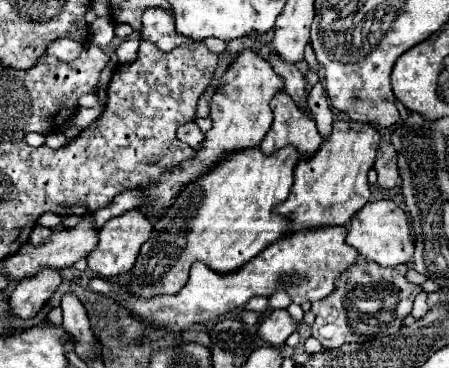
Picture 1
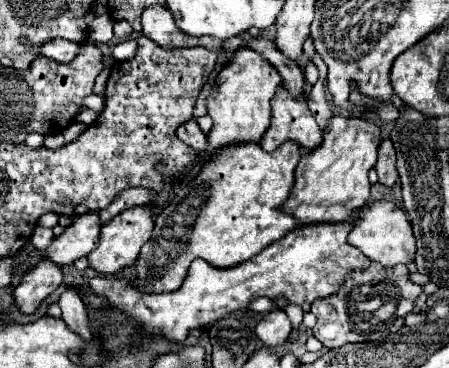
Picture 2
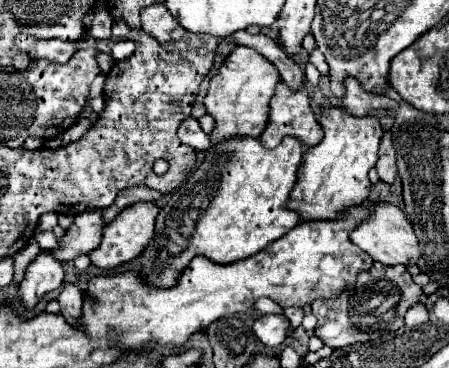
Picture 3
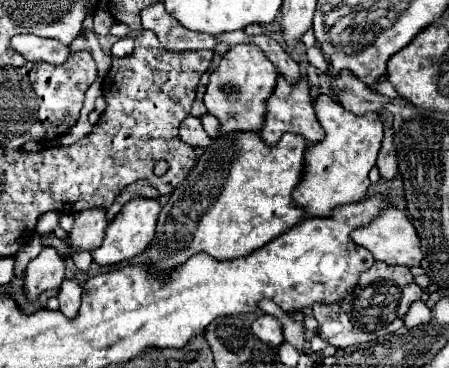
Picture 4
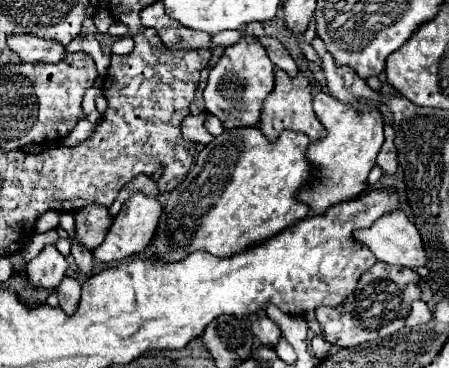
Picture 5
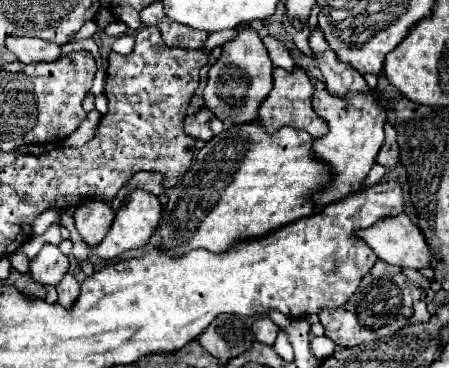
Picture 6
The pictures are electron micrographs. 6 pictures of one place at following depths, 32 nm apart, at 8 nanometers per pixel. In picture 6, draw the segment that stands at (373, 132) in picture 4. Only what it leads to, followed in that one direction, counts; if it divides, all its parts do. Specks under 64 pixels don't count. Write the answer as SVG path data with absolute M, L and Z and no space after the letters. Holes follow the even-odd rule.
M318 90L314 92L314 110L326 122L328 134L314 140L312 152L316 152L316 160L324 160L324 164L332 164L332 168L336 168L336 180L332 180L332 188L328 188L324 196L320 196L320 192L312 196L316 210L322 210L324 206L364 188L362 180L368 176L372 164L376 164L378 150L384 142L386 112L380 106L378 90L372 90L372 94L352 94L348 98L336 98L326 90Z

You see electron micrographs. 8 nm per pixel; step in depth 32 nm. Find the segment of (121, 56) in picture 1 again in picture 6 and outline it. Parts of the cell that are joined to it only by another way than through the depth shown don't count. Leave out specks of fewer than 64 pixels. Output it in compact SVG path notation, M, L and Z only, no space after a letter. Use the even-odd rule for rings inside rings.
M120 36L112 44L112 50L118 54L130 54L132 48L134 48L134 36Z

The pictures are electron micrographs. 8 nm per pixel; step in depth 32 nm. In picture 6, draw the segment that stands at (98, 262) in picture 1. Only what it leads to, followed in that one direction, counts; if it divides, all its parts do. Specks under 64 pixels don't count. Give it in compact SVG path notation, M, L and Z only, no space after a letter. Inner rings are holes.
M134 190L128 196L128 200L122 202L120 210L116 212L116 218L114 218L106 238L102 240L102 244L98 244L92 252L102 260L114 260L114 258L120 258L128 250L136 250L136 248L146 246L160 222L160 216L162 216L162 204L158 202L158 198L144 192L144 190Z

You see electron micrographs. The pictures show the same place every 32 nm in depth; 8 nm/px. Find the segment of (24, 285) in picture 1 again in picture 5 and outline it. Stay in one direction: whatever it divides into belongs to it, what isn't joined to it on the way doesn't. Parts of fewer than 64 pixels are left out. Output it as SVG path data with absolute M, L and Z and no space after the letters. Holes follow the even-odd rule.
M46 244L44 250L34 260L28 262L26 276L34 290L58 288L66 274L66 268L68 268L66 258L56 250L56 246Z

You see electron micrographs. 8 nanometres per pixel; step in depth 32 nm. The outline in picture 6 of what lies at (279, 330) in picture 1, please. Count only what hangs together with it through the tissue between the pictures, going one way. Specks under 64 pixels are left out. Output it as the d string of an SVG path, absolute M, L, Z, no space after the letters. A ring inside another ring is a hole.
M262 316L262 318L254 320L254 324L252 324L252 332L256 334L258 342L272 346L274 340L276 340L276 336L278 336L278 326L276 326L268 316Z

